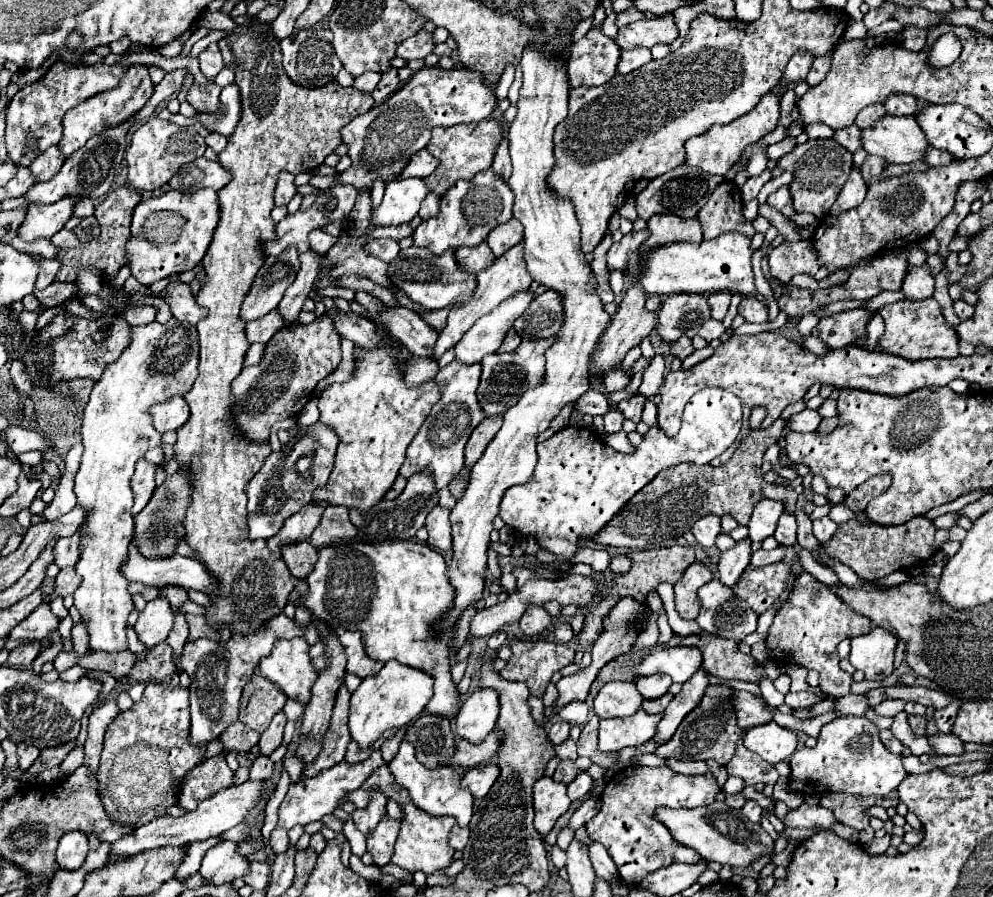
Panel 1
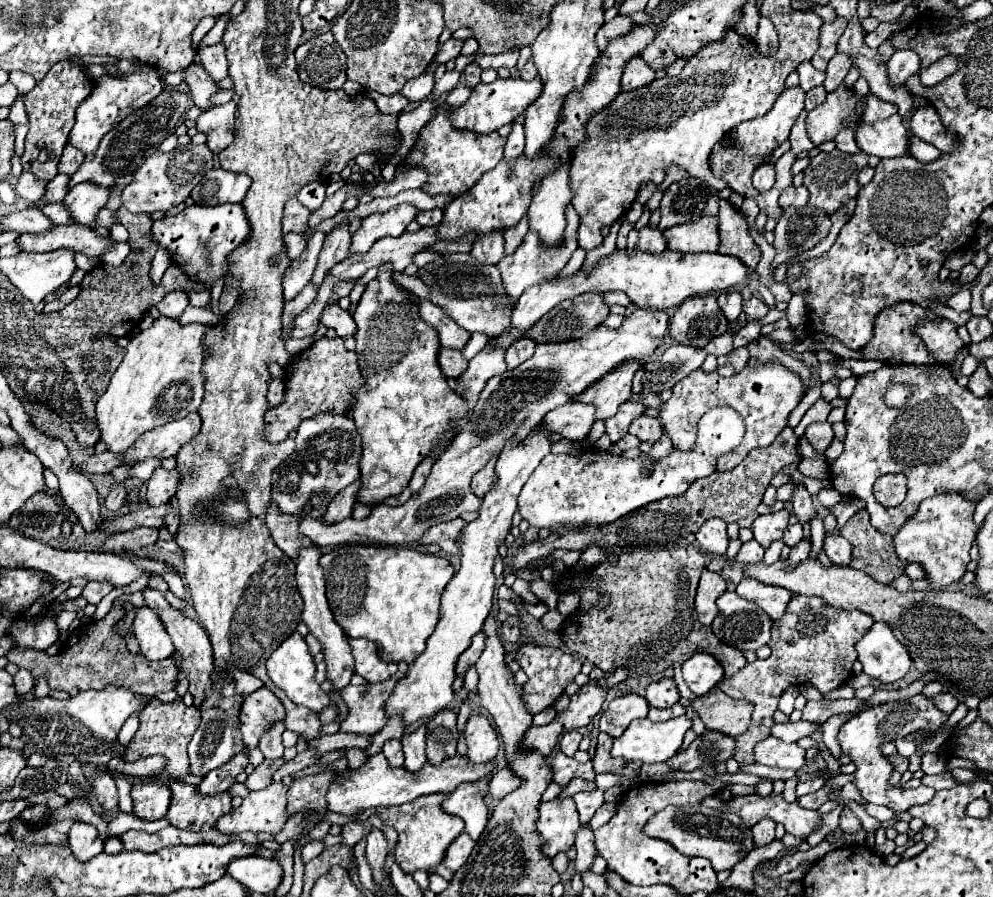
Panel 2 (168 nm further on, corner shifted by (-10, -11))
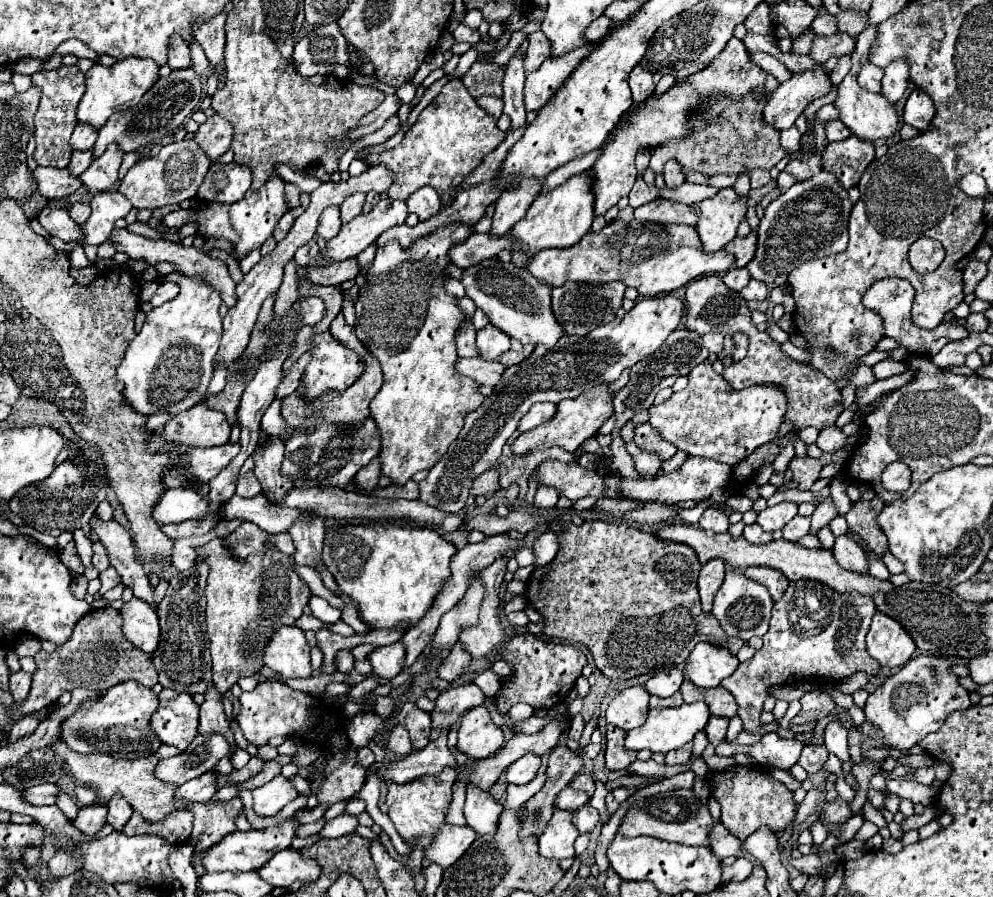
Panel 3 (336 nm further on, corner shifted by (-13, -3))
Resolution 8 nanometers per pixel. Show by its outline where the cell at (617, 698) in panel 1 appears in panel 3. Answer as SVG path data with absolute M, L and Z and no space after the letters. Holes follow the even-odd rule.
M632 686L622 690L608 706L606 720L622 730L632 730L646 720L648 712L648 692L642 686Z

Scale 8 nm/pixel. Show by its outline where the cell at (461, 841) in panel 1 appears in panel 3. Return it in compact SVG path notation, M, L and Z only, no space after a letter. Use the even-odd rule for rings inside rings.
M444 824L442 832L434 836L434 844L426 848L426 856L432 864L438 864L442 868L452 866L476 840L476 832L470 826L450 826Z

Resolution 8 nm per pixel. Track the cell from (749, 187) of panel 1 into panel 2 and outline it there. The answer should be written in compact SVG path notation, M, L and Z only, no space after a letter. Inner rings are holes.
M767 162L767 164L761 164L755 174L753 174L753 186L755 190L759 192L767 192L771 190L775 184L775 170L773 170L773 164Z

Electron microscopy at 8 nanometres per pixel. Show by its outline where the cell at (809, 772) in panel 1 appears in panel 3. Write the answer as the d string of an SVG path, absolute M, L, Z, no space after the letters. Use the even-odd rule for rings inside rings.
M916 654L868 696L864 714L883 732L885 747L904 750L918 744L926 734L936 732L950 712L966 708L970 708L970 692L960 686L958 676L952 672L952 662L934 654Z

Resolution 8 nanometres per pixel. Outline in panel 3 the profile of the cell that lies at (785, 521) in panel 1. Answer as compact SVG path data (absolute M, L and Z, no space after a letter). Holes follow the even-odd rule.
M794 516L784 528L784 538L790 542L798 542L802 536L806 536L810 532L810 518L802 518L802 516Z

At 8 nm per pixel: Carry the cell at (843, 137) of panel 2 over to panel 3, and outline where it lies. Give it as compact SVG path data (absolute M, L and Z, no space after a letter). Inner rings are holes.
M828 120L828 122L824 122L824 132L826 132L824 144L846 140L846 138L852 134L840 120Z

